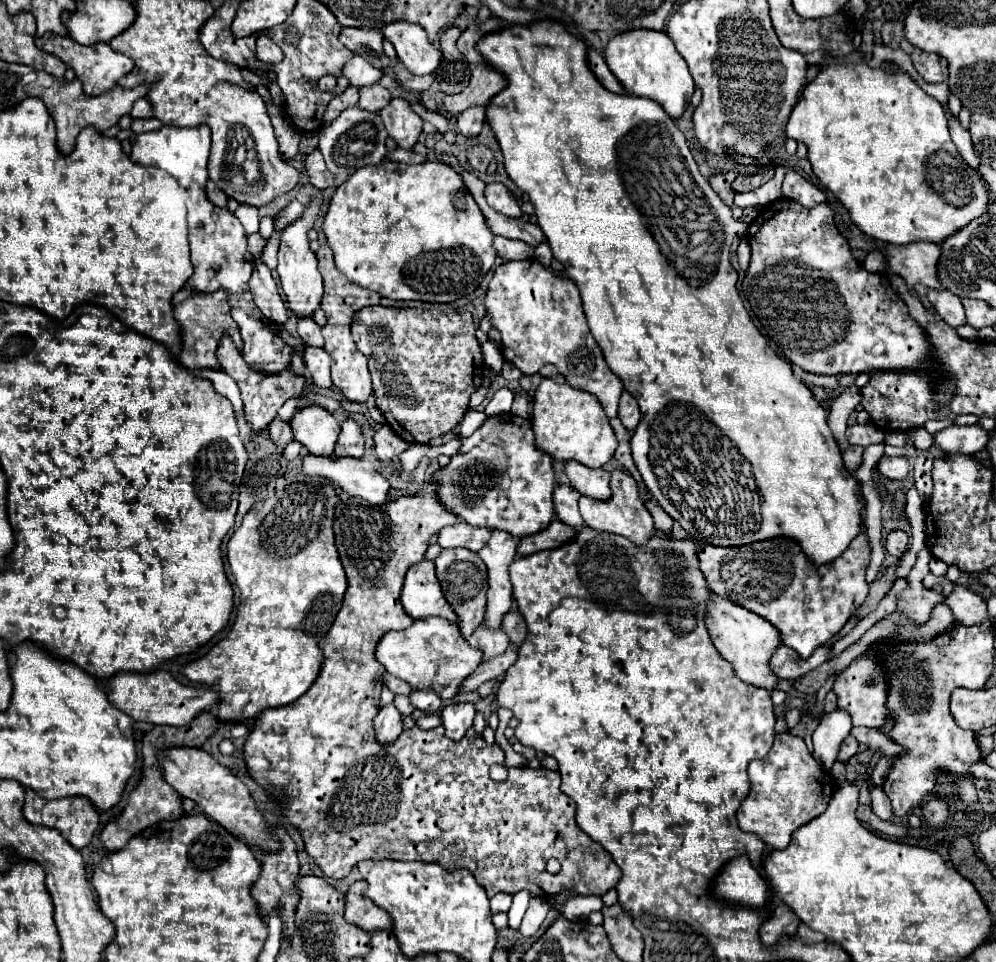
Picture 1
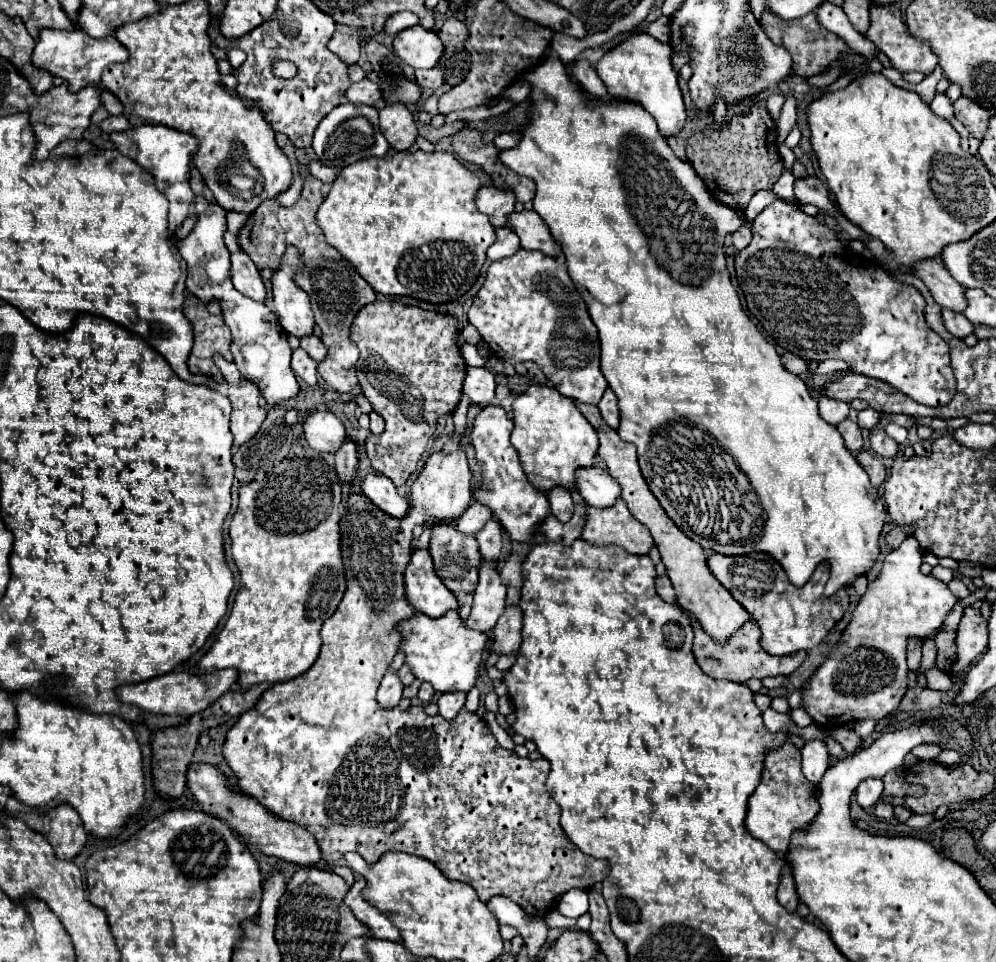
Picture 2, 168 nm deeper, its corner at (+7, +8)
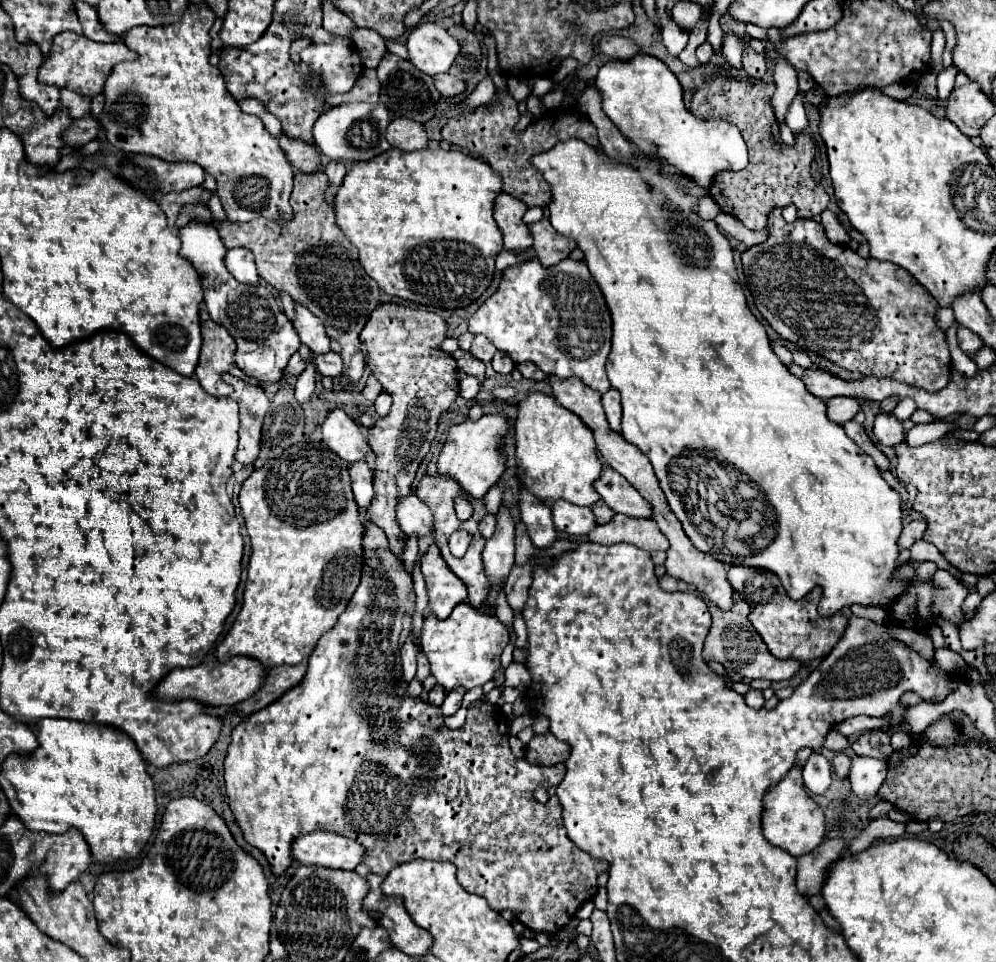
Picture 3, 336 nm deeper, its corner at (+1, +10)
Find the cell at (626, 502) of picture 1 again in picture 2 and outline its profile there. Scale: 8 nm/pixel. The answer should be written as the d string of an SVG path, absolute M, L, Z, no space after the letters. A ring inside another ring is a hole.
M622 498L612 508L588 506L582 538L588 544L596 544L596 546L616 544L628 550L630 554L638 554L638 556L648 554L650 548L654 546L648 528L628 512Z

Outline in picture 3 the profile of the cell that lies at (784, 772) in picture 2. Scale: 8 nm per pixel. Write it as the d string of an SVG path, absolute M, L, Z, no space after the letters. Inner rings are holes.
M794 764L790 772L770 790L764 794L764 814L762 814L762 830L764 838L790 852L794 858L808 854L818 846L826 834L826 822L824 822L824 810L806 794L804 780L802 780L802 768Z

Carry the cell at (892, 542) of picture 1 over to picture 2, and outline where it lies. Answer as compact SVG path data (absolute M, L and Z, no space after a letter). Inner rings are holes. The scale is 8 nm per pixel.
M896 526L888 536L886 536L886 544L890 548L898 548L898 544L902 544L908 538L908 532L902 526Z

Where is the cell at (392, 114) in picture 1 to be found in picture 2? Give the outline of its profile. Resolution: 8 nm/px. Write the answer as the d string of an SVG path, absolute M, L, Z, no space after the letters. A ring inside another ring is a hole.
M388 104L380 110L380 130L392 150L408 150L416 138L416 122L404 104Z

